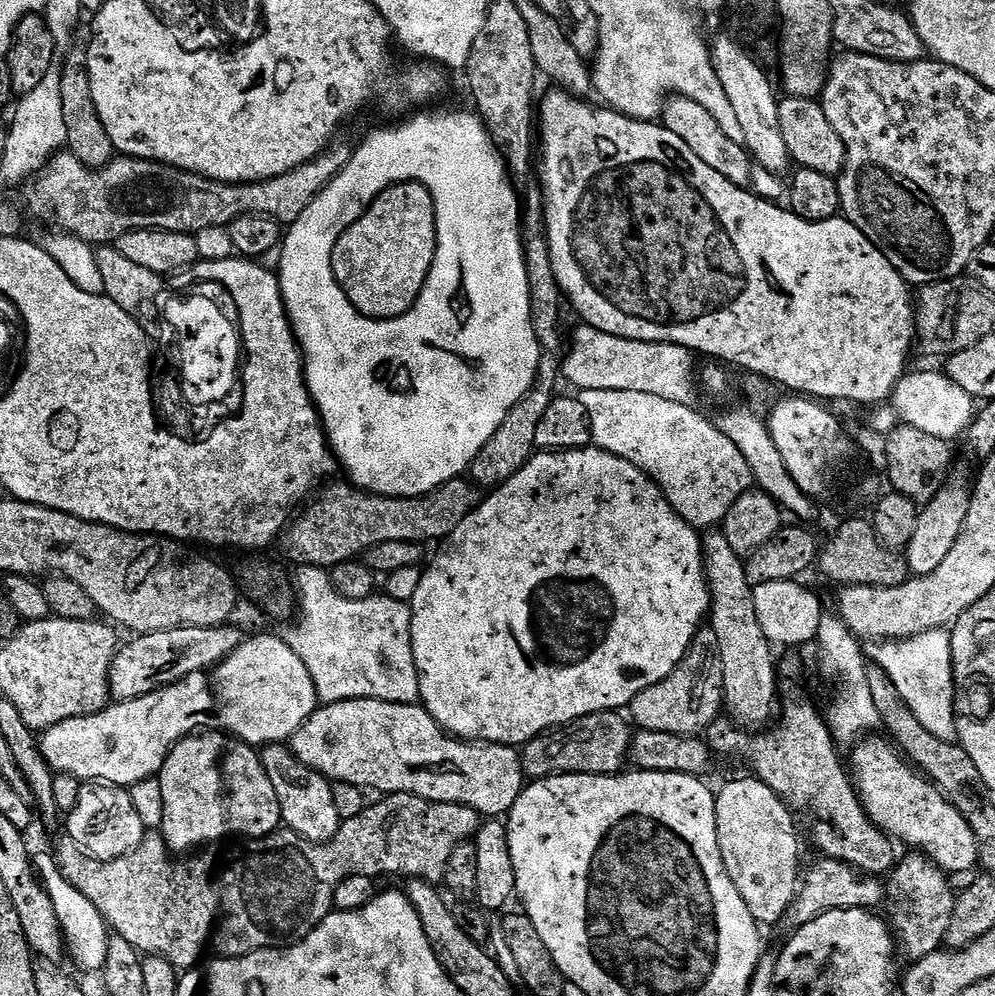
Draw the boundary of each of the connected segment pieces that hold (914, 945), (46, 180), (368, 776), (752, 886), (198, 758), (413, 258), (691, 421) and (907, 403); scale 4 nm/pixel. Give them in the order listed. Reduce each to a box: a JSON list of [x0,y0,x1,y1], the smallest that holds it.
[[886,854,957,962],[22,142,353,246],[290,700,526,818],[715,779,802,926],[158,734,281,854],[332,184,436,320],[578,390,753,530],[890,371,974,442]]

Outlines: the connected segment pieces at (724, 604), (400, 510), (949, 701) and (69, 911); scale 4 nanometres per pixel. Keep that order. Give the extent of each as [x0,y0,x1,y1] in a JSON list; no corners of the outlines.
[[702,531,778,730],[278,478,482,570],[871,628,956,741],[30,850,110,973]]

